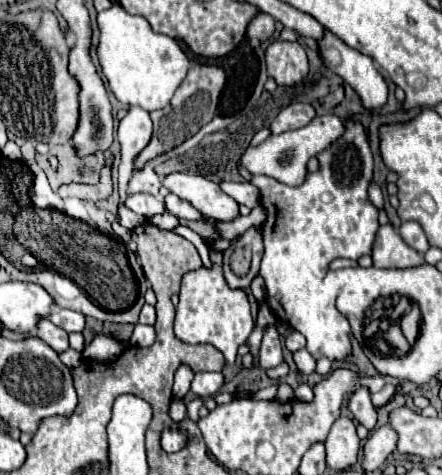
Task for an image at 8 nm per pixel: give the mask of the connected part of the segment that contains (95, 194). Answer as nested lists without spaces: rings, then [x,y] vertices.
[[[106,162],[102,172],[100,172],[100,182],[98,184],[68,184],[68,186],[60,186],[58,194],[62,198],[80,198],[80,200],[90,200],[90,202],[104,200],[104,198],[108,198],[112,194],[110,168],[112,168],[112,164]]]

